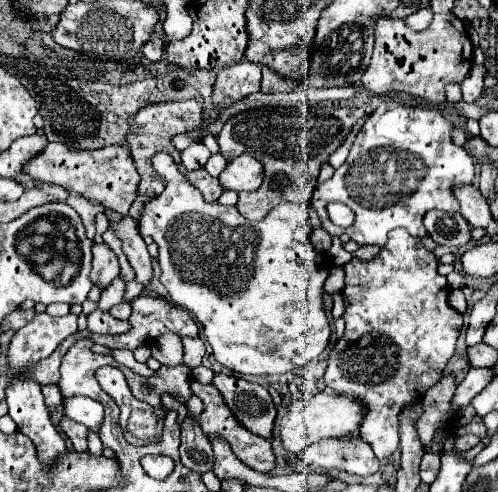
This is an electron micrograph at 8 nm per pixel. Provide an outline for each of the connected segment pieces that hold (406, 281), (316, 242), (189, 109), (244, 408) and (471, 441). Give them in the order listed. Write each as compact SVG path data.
M397 228L389 234L387 246L373 260L353 258L345 264L347 284L343 288L345 300L345 334L337 340L329 352L329 366L325 372L325 384L337 394L353 394L367 402L369 412L365 414L359 434L365 442L371 444L379 460L389 458L399 448L399 420L397 414L403 406L423 398L429 386L433 386L453 356L455 342L463 328L463 316L455 312L449 302L449 284L443 276L437 274L437 258L429 252L419 238L413 238L407 230Z
M317 228L311 232L311 244L319 250L319 252L327 252L331 246L331 234L325 232L323 228Z
M191 98L191 100L183 100L183 102L159 102L155 106L143 106L143 110L139 110L139 114L135 116L137 134L129 138L129 152L131 152L131 158L135 162L137 172L141 176L141 182L137 186L137 198L129 210L129 216L135 218L137 224L139 224L143 206L147 202L151 202L151 198L157 198L163 192L163 182L151 170L151 160L149 160L151 154L163 150L163 152L169 152L177 164L181 164L181 160L179 160L181 152L171 144L171 138L179 132L187 132L193 126L199 126L199 122L203 122L203 100L199 100L199 98Z
M222 373L214 375L212 384L223 394L227 406L247 430L263 438L271 436L275 404L267 388Z
M465 434L465 436L459 436L457 440L455 440L455 448L459 450L459 452L465 452L465 450L471 450L475 444L479 444L481 442L481 438L475 438L475 434Z

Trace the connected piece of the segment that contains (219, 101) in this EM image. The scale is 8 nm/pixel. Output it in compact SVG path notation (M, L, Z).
M239 62L235 66L223 68L217 72L217 80L213 86L213 102L215 106L229 106L251 92L259 92L261 82L261 66L255 62Z

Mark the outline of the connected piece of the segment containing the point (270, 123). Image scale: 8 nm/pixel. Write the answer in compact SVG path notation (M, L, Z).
M303 106L303 108L255 108L245 110L235 116L231 116L219 134L219 144L223 150L223 156L227 160L233 160L241 154L251 154L263 164L263 184L257 192L239 193L237 208L239 212L249 220L263 220L271 208L275 208L281 202L297 202L307 204L313 198L313 190L317 186L317 176L321 164L339 148L339 142L347 138L351 126L363 116L361 108L315 108L315 106Z

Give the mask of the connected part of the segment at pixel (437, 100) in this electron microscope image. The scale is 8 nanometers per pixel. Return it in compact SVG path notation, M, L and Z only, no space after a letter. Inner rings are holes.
M453 14L433 16L431 24L421 32L411 30L405 18L375 18L373 36L375 50L361 82L377 96L387 92L407 92L431 104L441 104L446 101L445 86L451 82L461 84L471 72L473 44L465 24Z

